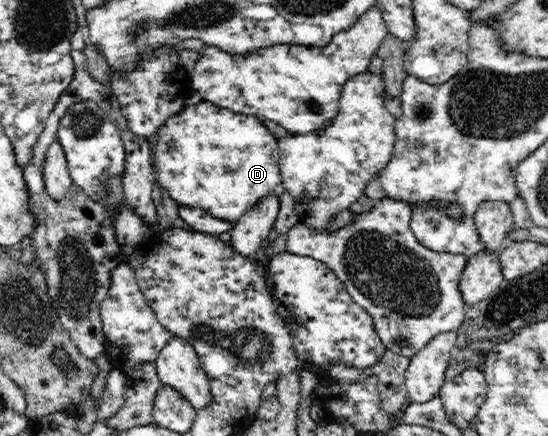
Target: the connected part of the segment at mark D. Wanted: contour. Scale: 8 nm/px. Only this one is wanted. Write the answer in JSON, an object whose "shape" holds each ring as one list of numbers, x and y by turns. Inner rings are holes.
{"shape":[[200,100,167,119,159,128,160,140,153,149,157,168,155,179,165,188,177,205,201,209,210,216,225,222,241,219,263,196,282,189,280,174,280,149,278,139,273,137,264,122,251,115,238,115,216,104]]}

